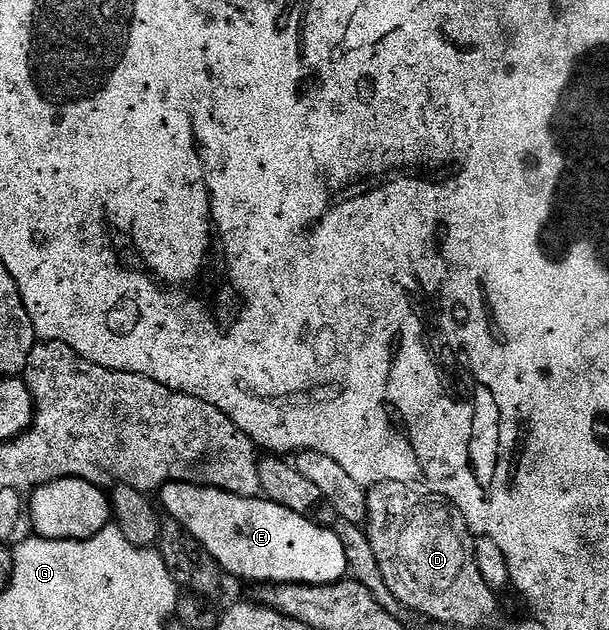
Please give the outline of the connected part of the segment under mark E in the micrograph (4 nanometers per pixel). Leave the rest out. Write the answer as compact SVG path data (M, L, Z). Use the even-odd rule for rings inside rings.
M167 483L158 492L158 502L163 502L162 510L168 511L171 514L170 518L178 523L183 528L184 532L202 550L206 551L228 576L236 575L239 579L248 579L251 585L261 583L312 583L313 585L321 585L322 583L337 583L340 582L348 574L347 571L347 547L339 540L339 535L335 531L330 531L327 527L322 527L319 523L314 523L311 517L308 517L304 512L294 511L293 509L285 509L285 505L277 505L273 500L266 497L252 497L249 495L234 495L228 491L222 491L216 487L202 487L196 483Z

